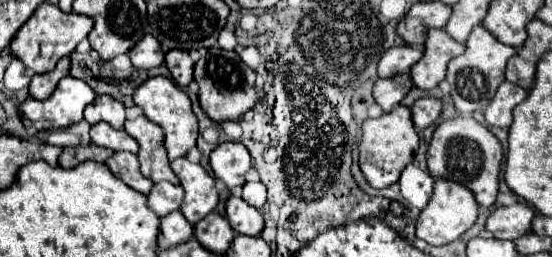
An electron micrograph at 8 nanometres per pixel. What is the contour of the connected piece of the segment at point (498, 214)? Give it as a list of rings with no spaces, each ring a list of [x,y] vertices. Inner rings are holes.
[[[514,203],[510,207],[498,207],[486,221],[486,229],[496,239],[518,239],[530,231],[534,209],[526,203]]]

